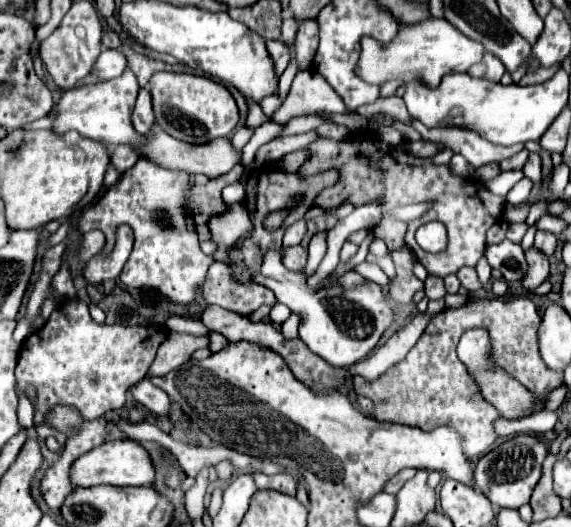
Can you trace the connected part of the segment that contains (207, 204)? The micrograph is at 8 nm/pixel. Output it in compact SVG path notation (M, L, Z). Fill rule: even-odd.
M232 168L232 172L210 180L206 186L198 186L198 184L192 186L190 206L194 212L194 222L201 242L210 240L208 220L212 216L220 216L228 212L228 204L222 200L222 188L238 182L240 176L242 176L242 168Z

